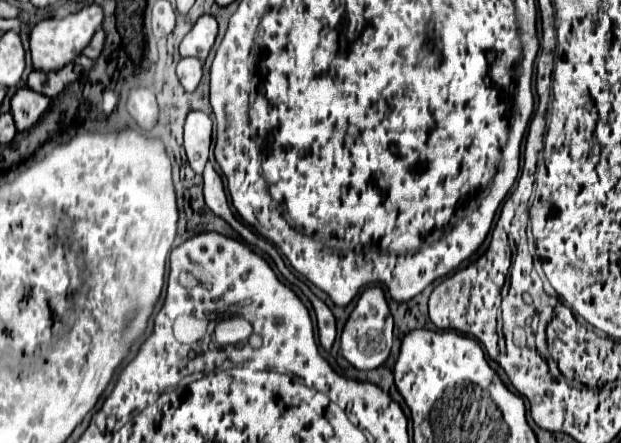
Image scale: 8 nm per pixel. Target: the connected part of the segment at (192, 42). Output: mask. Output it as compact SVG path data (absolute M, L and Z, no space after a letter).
M201 16L181 40L179 54L205 60L215 42L215 36L217 36L217 20L213 16Z

